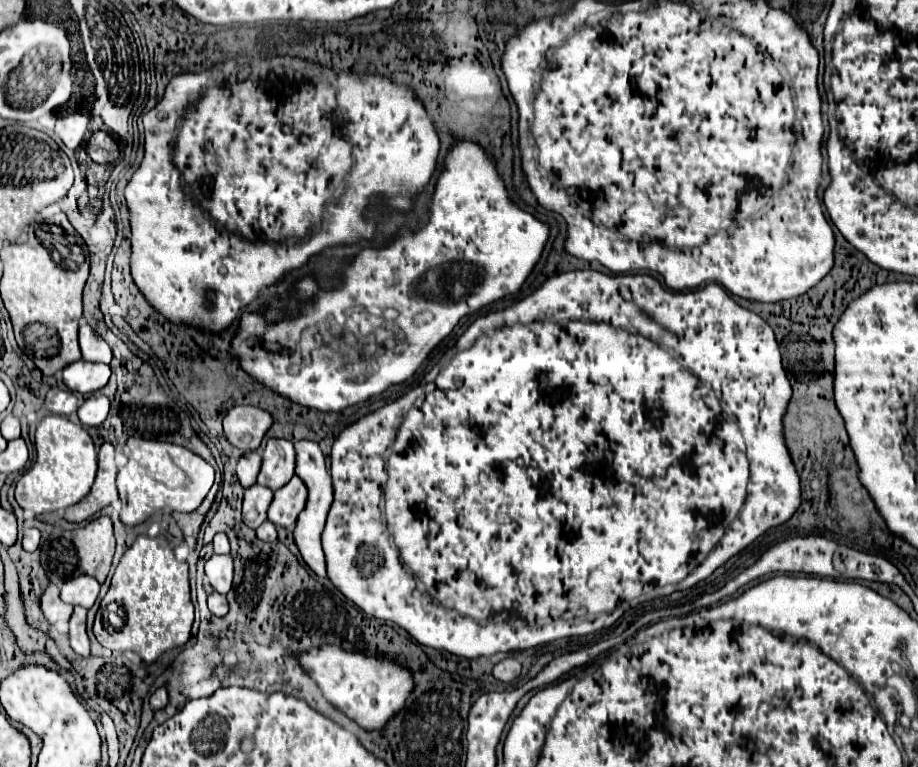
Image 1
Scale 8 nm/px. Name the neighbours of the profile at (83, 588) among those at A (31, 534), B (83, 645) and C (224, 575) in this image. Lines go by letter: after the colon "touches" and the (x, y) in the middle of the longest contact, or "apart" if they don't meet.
A: apart
B: touches (81, 606)
C: apart

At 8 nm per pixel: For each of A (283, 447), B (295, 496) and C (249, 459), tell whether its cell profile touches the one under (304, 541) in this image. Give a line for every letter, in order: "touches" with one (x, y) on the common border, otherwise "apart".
A: touches (294, 458)
B: touches (306, 498)
C: apart

